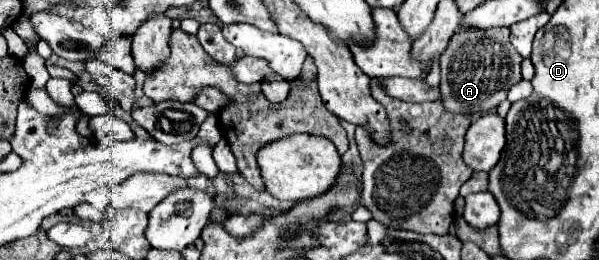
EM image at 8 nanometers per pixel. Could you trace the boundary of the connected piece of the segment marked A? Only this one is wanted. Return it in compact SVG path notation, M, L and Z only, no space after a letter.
M492 27L492 29L464 29L452 35L448 49L440 57L440 91L444 97L444 107L452 113L480 113L498 107L508 89L522 81L520 63L522 57L512 49L508 39L508 27Z

